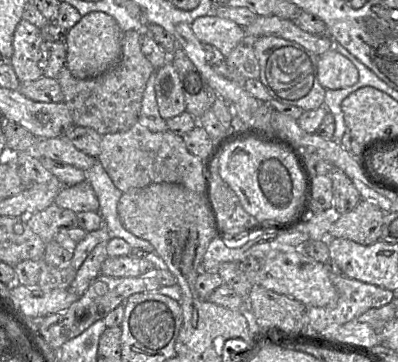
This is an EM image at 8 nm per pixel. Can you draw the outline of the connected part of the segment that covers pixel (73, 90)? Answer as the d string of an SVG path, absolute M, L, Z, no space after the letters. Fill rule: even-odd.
M133 30L124 32L119 62L97 77L79 79L74 77L66 66L61 69L57 80L74 126L92 128L105 135L126 131L139 121L146 84L156 70L141 51L142 35L143 33Z

